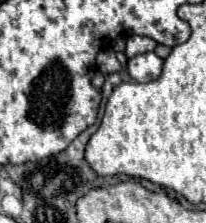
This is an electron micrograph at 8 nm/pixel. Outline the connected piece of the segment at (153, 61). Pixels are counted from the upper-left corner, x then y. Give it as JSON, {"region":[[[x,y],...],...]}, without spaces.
{"region":[[[154,52],[138,54],[128,60],[128,74],[136,82],[152,82],[162,72],[162,58],[158,58]]]}

